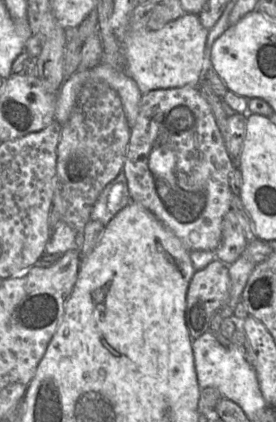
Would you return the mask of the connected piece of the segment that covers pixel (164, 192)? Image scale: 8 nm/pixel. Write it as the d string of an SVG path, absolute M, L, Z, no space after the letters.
M183 86L178 88L156 89L142 95L137 119L131 128L129 144L123 166L130 197L132 201L142 205L150 211L166 228L179 238L188 251L203 250L214 252L218 248L222 237L222 221L225 214L230 210L233 199L233 192L230 187L230 175L234 168L234 161L226 150L222 133L216 123L211 107L197 87Z

